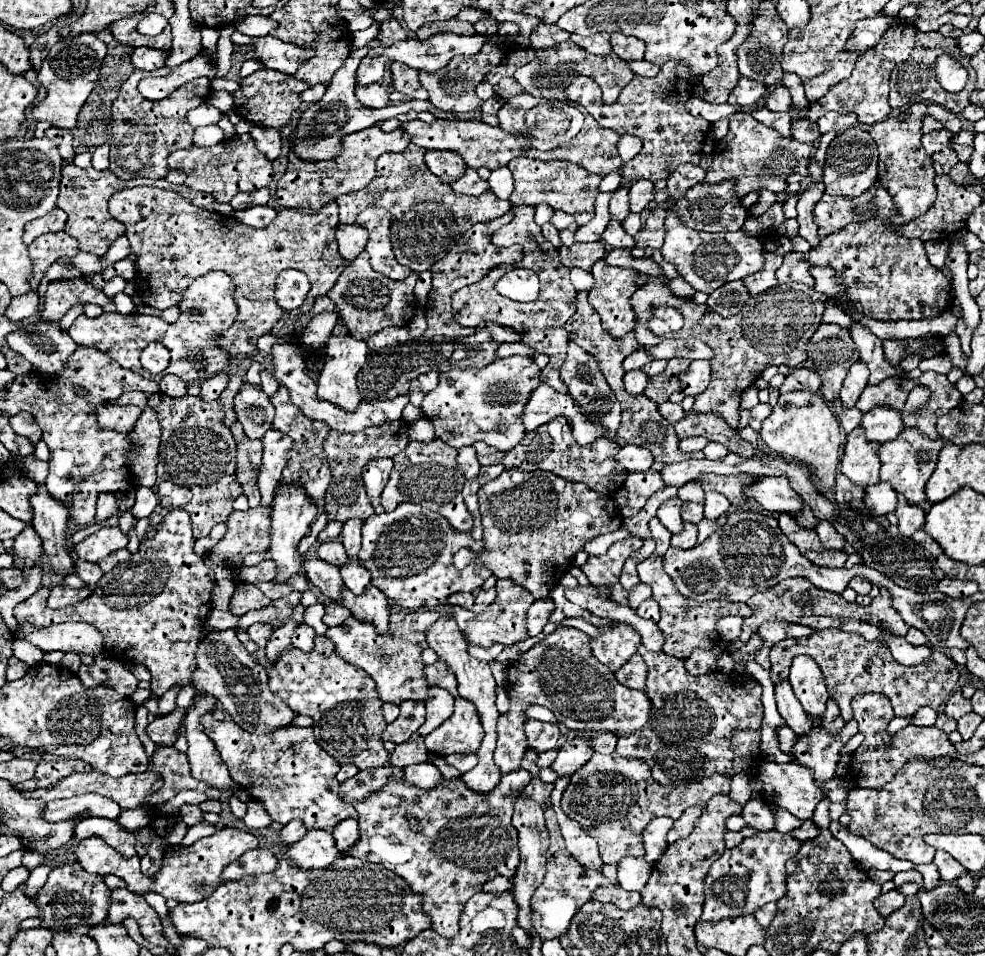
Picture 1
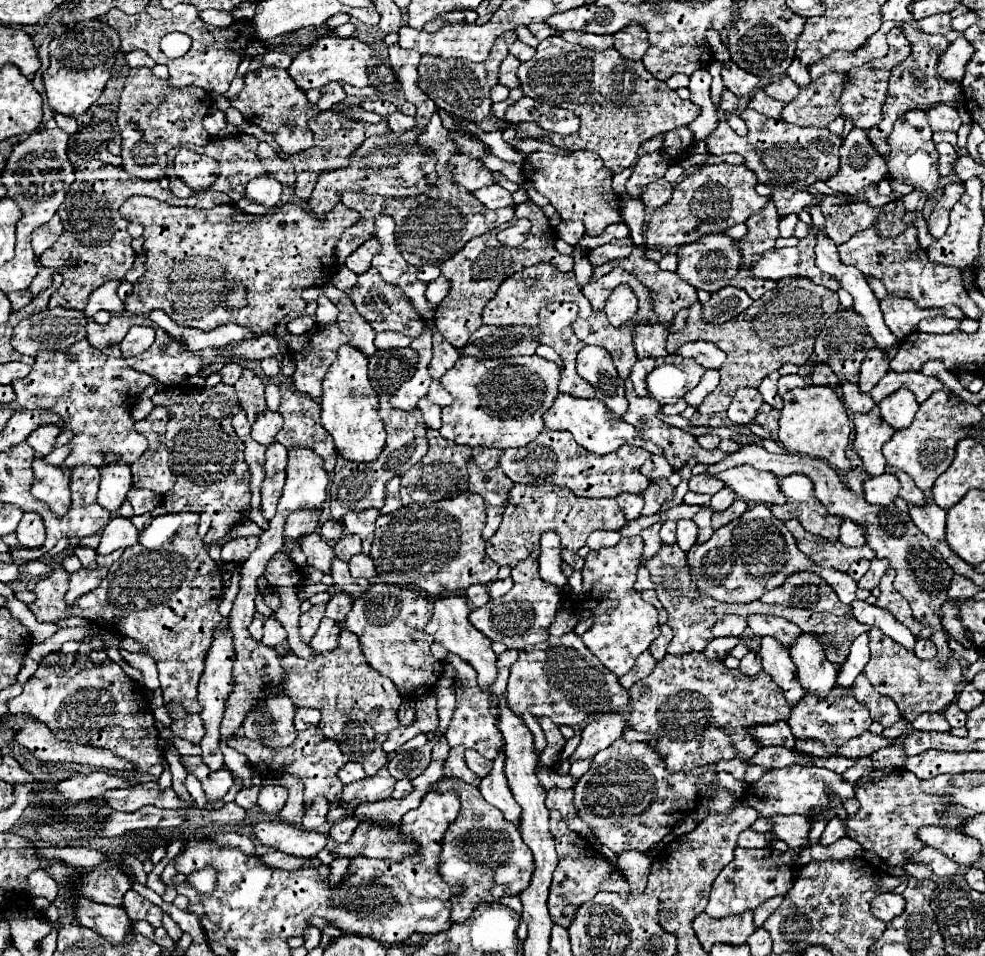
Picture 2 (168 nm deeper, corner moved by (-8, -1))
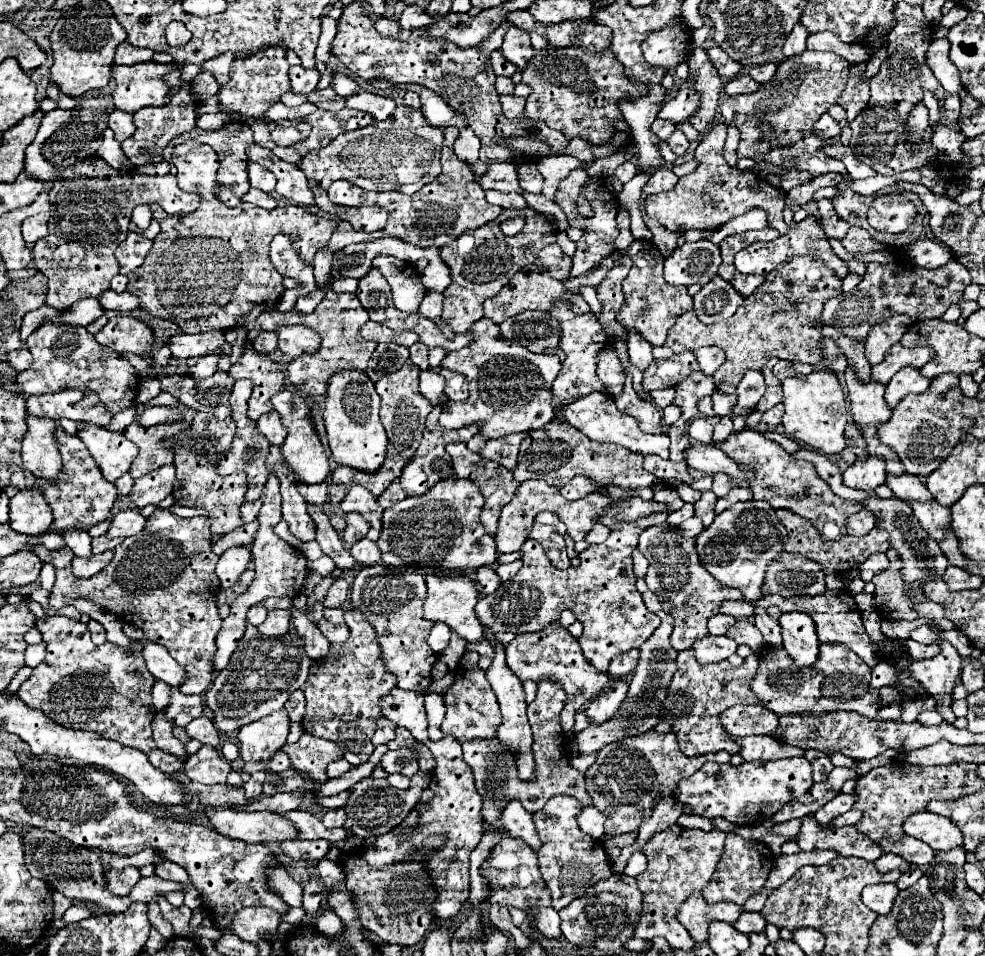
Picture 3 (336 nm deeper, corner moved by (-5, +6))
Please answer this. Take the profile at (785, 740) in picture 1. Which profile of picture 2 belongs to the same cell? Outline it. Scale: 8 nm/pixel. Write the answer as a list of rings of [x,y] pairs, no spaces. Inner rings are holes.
[[[787,722],[755,726],[753,736],[761,746],[785,746],[789,750],[795,748],[795,736],[791,734],[791,728]]]

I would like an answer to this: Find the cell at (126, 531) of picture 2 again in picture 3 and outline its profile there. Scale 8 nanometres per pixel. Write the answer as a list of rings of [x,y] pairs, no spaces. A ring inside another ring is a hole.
[[[136,509],[118,511],[112,519],[108,535],[110,537],[130,537],[130,535],[140,533],[144,527],[146,527],[146,517],[142,517],[140,511]]]

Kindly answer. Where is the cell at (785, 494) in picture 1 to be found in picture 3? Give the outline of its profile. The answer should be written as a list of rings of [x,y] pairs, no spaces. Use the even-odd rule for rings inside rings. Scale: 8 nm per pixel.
[[[690,441],[690,447],[686,449],[686,463],[690,469],[704,471],[708,475],[714,473],[726,473],[738,483],[746,483],[754,477],[752,471],[742,471],[724,451],[720,451],[716,445],[706,445],[700,441]]]

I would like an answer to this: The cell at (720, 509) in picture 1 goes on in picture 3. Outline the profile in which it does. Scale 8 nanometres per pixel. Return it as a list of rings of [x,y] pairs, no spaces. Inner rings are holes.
[[[716,473],[716,475],[714,475],[714,483],[712,483],[712,491],[714,491],[718,497],[726,497],[730,489],[732,489],[730,477],[724,475],[724,473]]]

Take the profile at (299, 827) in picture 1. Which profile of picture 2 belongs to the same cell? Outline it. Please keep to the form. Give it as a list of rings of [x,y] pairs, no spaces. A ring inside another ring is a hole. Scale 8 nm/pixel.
[[[323,796],[315,798],[315,802],[311,804],[311,808],[305,812],[301,826],[303,826],[305,830],[317,830],[319,826],[323,826],[323,824],[325,824],[327,806],[329,806],[329,802],[327,802]]]

